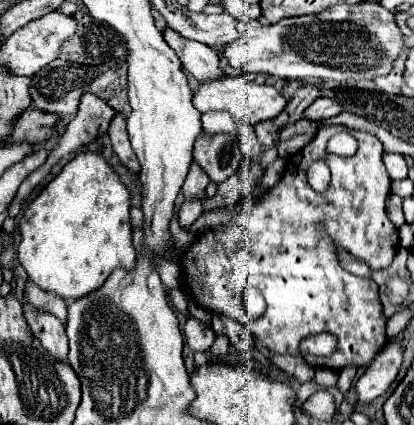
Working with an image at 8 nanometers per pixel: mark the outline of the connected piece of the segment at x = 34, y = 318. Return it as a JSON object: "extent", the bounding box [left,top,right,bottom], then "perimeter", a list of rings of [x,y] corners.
{"extent":[22,298,68,364],"perimeter":[[[26,298],[22,306],[32,334],[56,360],[68,364],[68,336],[64,334],[64,324],[52,314],[40,314],[40,310],[30,306]]]}

